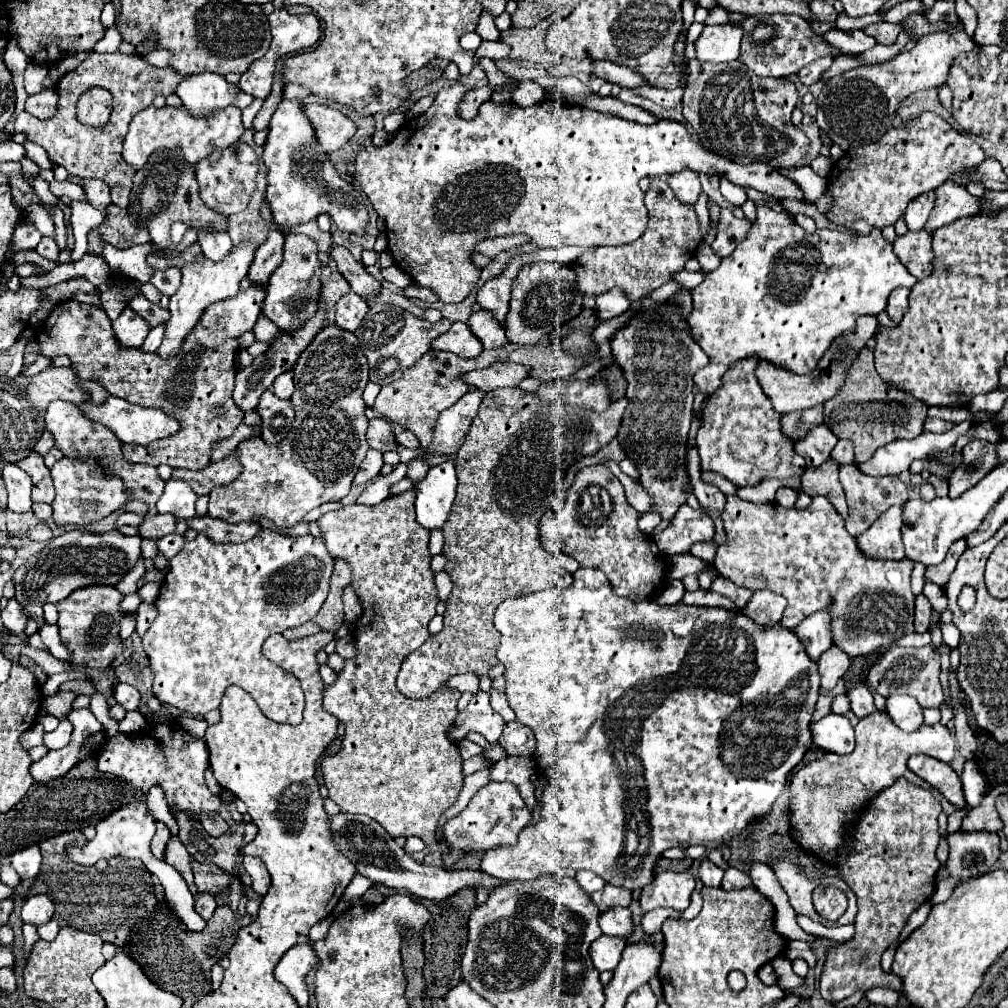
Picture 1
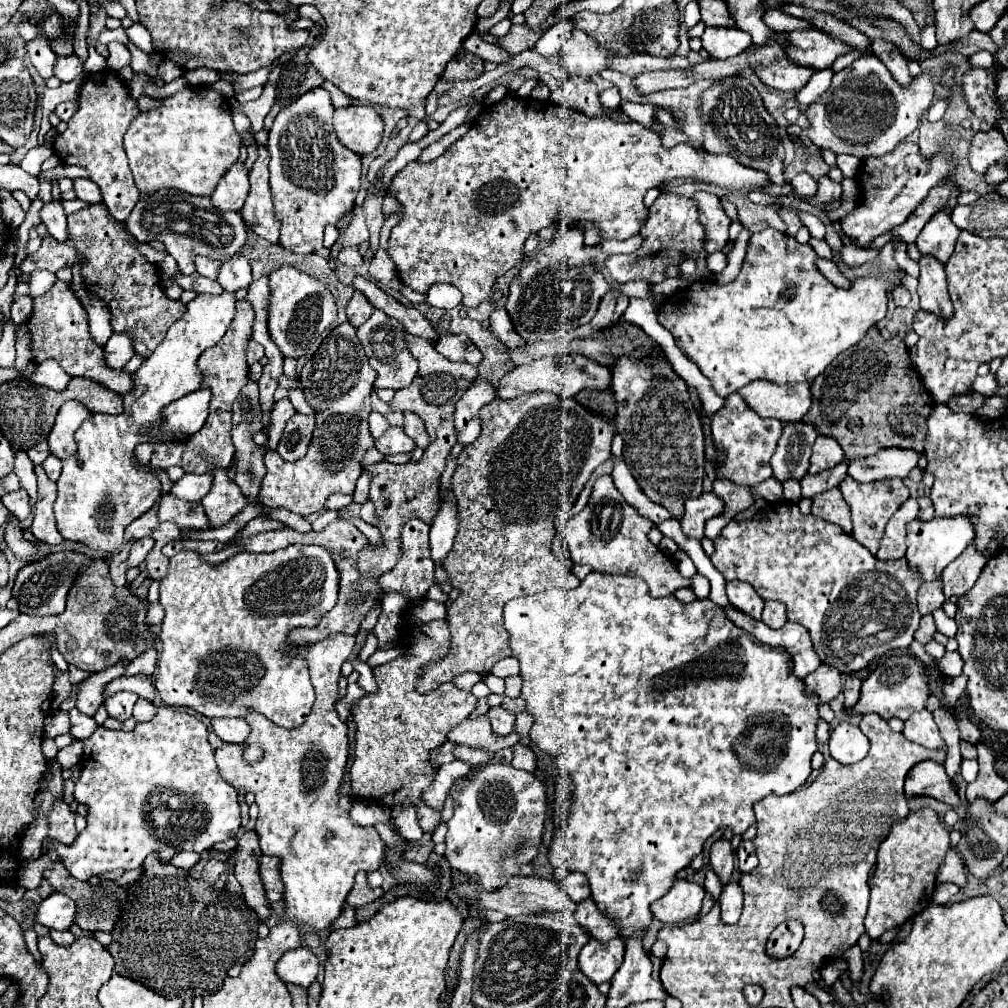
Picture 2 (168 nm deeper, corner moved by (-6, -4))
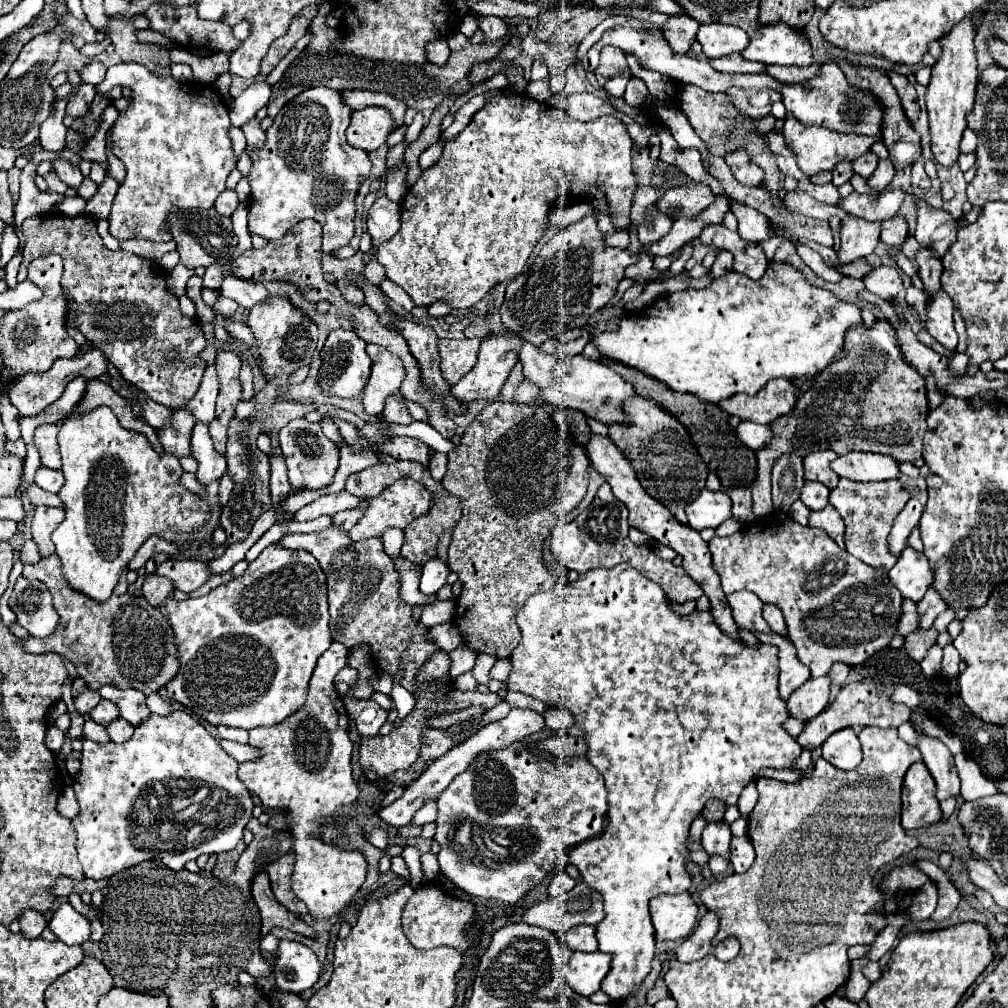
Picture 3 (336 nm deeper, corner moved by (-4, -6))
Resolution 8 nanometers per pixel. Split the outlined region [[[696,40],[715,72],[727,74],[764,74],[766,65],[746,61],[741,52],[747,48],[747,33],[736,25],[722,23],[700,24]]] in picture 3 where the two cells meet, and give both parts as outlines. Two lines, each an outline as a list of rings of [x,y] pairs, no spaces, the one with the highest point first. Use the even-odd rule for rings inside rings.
[[[722,23],[700,24],[696,40],[701,43],[702,52],[708,58],[741,54],[747,48],[749,41],[743,29]]]
[[[740,53],[710,58],[709,64],[715,72],[727,74],[764,74],[766,69],[764,63],[746,61]]]

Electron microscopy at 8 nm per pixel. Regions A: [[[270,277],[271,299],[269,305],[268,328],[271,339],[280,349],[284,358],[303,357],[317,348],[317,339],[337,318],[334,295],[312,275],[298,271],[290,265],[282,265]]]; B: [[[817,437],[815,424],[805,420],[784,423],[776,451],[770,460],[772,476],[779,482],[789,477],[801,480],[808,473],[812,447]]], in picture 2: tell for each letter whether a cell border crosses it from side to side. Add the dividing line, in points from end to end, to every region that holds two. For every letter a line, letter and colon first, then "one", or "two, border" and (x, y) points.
A: one
B: one

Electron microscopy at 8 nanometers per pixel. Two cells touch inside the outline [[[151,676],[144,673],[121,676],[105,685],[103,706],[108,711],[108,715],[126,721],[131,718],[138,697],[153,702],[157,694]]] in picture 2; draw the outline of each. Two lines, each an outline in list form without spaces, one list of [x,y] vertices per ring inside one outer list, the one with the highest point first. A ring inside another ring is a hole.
[[[139,673],[132,676],[121,676],[118,679],[111,680],[103,689],[103,698],[106,700],[115,693],[120,691],[129,691],[136,693],[138,697],[154,701],[157,696],[156,689],[154,689],[154,682],[152,682],[152,675],[145,675]]]
[[[120,691],[120,693],[115,693],[104,700],[103,706],[110,717],[126,721],[131,718],[137,699],[136,693]]]

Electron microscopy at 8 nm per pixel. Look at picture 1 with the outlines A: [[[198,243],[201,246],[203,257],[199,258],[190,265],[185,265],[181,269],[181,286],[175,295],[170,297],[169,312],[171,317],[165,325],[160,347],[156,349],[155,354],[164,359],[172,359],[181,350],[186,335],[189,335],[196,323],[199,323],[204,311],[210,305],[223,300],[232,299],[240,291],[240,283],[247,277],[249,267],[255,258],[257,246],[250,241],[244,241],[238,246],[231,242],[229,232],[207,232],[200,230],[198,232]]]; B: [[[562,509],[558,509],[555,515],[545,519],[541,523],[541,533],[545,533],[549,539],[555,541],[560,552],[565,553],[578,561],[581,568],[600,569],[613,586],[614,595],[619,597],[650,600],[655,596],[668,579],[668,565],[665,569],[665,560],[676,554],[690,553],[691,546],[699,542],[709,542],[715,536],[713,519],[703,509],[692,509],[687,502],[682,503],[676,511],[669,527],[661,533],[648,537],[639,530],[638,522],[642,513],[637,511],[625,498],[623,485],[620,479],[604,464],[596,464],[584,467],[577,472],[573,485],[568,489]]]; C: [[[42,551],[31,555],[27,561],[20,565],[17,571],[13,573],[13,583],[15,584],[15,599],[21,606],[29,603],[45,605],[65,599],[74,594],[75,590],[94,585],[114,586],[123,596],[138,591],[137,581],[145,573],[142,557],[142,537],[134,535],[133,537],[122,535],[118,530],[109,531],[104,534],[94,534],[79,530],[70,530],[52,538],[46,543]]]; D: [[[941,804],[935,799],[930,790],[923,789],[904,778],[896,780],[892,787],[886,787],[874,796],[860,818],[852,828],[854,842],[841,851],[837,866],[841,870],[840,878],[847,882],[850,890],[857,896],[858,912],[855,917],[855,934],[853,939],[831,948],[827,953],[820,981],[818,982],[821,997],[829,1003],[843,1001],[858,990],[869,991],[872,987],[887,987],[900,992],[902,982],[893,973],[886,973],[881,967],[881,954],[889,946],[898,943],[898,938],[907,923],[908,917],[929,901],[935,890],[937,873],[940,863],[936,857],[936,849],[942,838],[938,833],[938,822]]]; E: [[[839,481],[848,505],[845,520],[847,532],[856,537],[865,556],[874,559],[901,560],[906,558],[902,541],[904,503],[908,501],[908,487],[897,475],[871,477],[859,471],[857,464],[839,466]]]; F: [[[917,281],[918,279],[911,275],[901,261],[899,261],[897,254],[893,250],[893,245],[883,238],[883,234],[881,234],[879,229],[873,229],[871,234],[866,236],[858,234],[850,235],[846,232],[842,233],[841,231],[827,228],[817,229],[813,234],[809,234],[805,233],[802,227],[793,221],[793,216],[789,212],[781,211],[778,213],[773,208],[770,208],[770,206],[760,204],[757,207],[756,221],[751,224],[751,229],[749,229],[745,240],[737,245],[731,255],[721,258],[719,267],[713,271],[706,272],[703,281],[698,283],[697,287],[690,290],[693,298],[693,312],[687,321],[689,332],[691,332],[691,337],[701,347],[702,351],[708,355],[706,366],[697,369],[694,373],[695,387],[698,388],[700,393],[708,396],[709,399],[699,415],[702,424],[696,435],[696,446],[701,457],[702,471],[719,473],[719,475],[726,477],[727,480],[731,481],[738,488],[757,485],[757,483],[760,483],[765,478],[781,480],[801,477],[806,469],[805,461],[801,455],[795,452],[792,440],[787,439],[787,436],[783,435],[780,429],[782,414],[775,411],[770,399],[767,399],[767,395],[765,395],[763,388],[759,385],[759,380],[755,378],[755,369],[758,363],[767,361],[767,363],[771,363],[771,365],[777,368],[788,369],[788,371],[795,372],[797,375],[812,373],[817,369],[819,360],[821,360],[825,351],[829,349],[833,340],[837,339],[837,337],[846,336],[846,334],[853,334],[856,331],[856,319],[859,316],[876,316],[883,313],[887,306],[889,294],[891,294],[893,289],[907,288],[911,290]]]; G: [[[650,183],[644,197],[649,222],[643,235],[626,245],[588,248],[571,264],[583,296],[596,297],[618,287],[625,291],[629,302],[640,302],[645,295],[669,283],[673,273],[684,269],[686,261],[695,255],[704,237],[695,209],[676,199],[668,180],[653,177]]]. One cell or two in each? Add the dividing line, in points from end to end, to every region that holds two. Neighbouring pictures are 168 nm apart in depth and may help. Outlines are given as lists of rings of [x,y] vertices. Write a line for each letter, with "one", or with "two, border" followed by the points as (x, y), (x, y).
A: two, border (234, 246), (216, 262), (203, 256)
B: two, border (651, 537), (655, 545), (667, 558)
C: two, border (141, 556), (123, 577), (113, 585)
D: one
E: two, border (903, 504), (896, 503), (887, 508), (856, 537)
F: two, border (759, 362), (754, 356), (740, 358), (722, 375), (721, 385), (708, 396)
G: one

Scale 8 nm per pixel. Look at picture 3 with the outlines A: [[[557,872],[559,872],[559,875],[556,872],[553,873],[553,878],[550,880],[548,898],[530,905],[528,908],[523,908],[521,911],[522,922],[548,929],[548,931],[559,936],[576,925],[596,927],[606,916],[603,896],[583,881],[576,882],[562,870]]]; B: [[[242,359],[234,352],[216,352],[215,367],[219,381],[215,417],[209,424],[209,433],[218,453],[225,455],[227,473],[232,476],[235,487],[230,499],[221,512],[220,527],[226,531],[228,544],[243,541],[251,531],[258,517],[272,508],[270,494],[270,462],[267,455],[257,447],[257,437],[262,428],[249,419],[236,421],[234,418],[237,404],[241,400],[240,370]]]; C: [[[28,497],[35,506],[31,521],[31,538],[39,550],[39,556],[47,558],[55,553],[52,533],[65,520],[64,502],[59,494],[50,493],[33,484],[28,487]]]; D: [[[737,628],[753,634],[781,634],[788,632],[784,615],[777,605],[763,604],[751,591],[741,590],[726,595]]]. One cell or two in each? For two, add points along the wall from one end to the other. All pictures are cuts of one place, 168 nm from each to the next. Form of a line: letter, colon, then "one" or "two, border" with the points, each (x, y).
A: two, border (576, 882), (567, 892), (557, 897), (548, 897)
B: two, border (233, 418), (228, 422), (225, 453)
C: two, border (35, 507), (46, 505), (63, 509)
D: two, border (763, 604), (762, 617), (775, 633)

